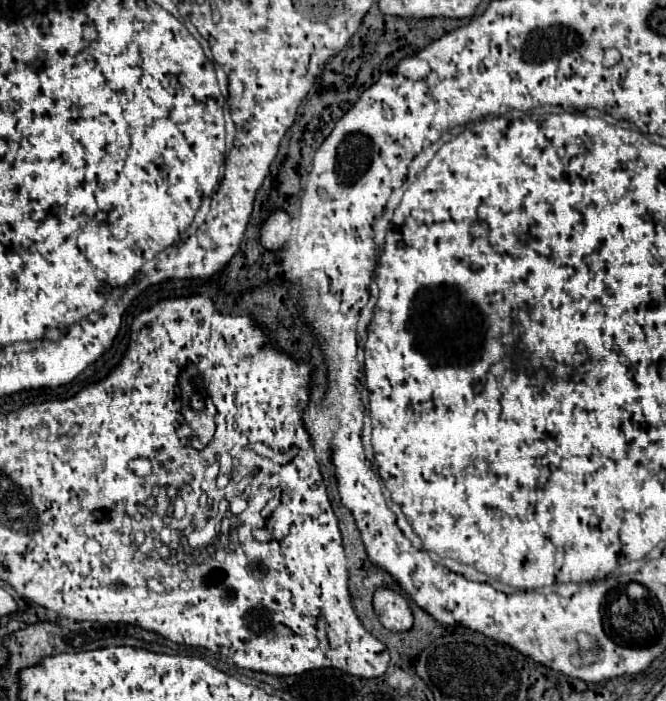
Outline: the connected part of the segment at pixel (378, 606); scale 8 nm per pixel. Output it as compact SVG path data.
M377 589L373 595L373 607L389 631L409 631L413 627L413 613L405 597L393 589Z

